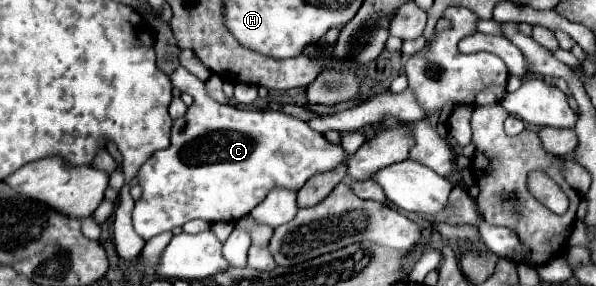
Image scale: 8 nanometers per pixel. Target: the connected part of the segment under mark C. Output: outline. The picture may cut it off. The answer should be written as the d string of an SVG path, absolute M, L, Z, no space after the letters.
M179 67L179 71L171 73L171 83L189 93L195 101L183 117L173 121L171 145L163 151L155 151L137 173L143 195L139 201L135 201L133 227L145 241L163 231L171 231L173 227L181 227L191 219L205 219L209 223L239 221L241 217L249 215L251 209L259 205L273 187L301 189L315 173L335 169L343 159L347 159L347 153L341 145L329 143L299 117L287 115L283 111L235 109L231 105L213 101L205 91L205 83L191 75L185 67Z

